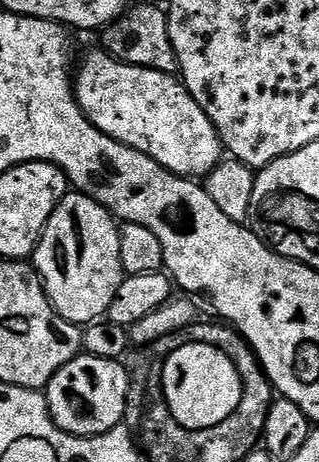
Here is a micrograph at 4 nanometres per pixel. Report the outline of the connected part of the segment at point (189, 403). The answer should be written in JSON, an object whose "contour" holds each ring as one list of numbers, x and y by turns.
{"contour":[[190,342,187,346,178,346,166,358,166,363,160,366,164,396,172,416,184,428,189,430,207,430,219,426,232,412,238,410,242,399,242,378,238,375,238,367,232,359,217,345,209,346,206,342]]}

